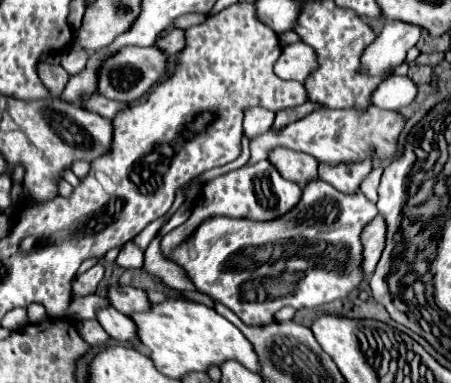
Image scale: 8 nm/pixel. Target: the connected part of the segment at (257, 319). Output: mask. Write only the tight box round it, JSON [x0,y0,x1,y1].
[172,181,378,325]

